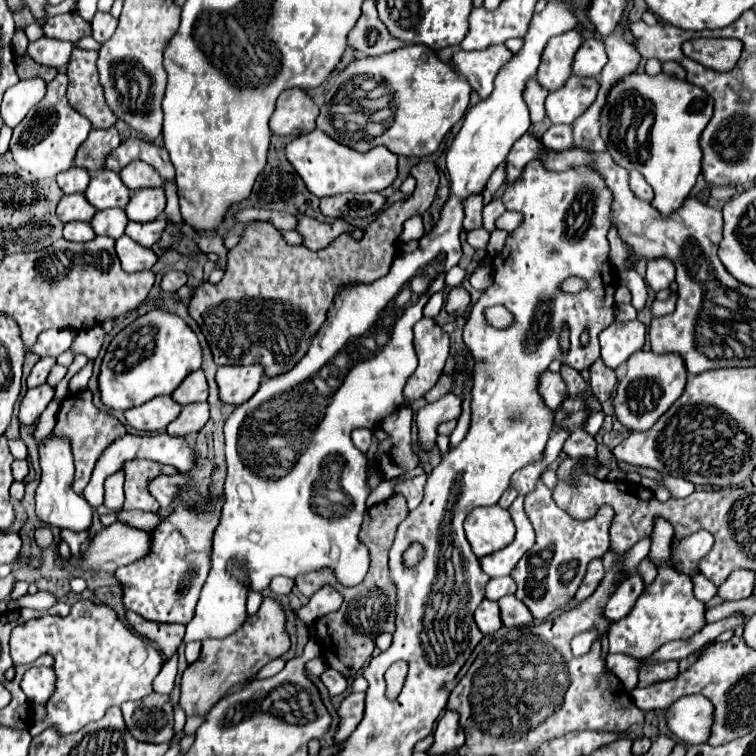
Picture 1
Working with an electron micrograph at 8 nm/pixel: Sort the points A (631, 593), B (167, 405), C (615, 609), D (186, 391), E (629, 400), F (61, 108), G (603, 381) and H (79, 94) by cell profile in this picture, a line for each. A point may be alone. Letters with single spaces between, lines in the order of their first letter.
A C
B
D
E
F
G
H

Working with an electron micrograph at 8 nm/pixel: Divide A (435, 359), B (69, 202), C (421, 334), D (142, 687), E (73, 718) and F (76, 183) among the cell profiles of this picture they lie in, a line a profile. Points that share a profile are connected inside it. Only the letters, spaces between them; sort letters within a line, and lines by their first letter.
A C
B
D E
F

